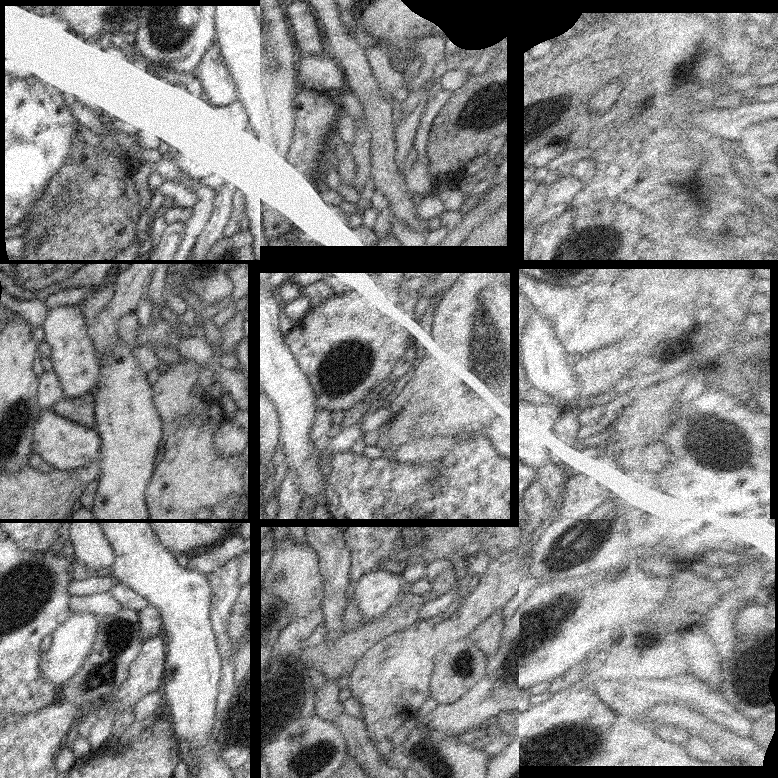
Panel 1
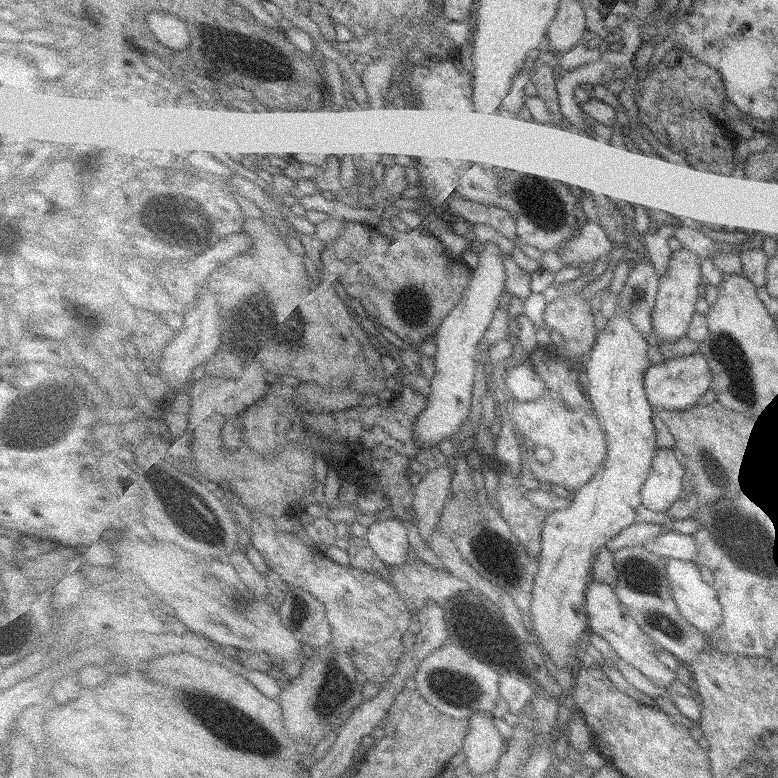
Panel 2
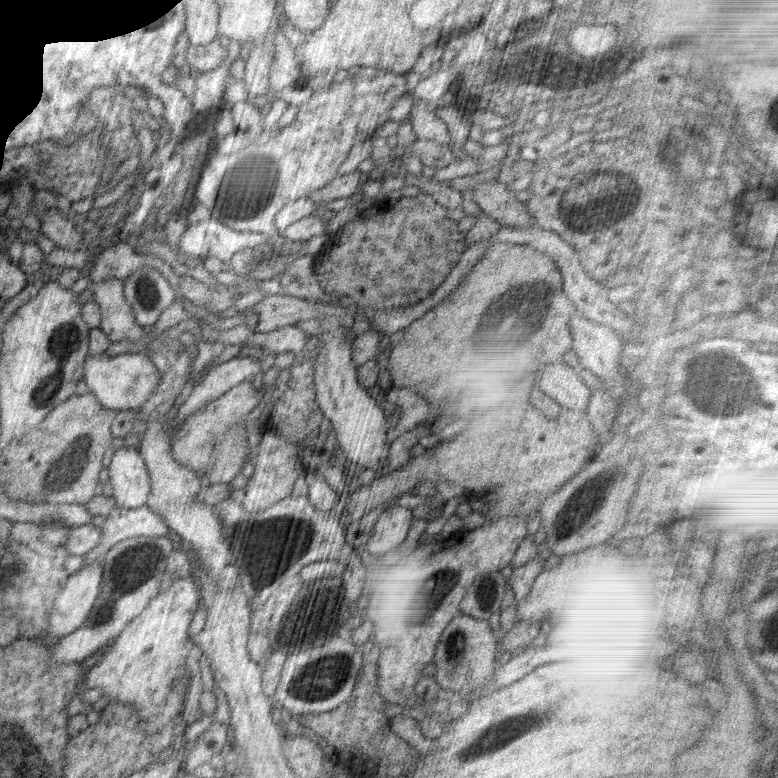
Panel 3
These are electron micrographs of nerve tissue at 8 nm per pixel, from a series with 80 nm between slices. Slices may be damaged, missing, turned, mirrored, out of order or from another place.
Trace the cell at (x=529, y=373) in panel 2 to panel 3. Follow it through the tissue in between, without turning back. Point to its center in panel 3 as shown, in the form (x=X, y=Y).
(x=229, y=373)

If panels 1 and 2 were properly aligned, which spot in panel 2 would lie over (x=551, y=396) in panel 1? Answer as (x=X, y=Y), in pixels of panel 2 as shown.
(x=198, y=363)

